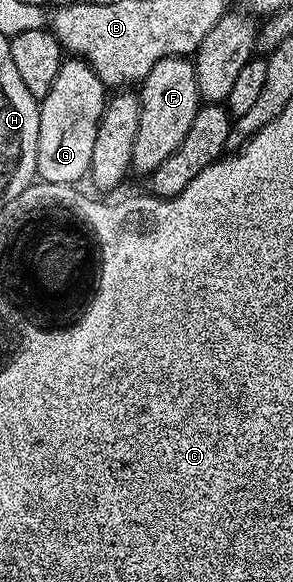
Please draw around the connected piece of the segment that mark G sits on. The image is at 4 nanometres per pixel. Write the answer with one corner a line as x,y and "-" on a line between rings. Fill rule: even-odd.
68,57
53,80
53,88
39,102
39,135
37,136
37,174
44,182
79,184
91,172
93,143
105,105
103,81
88,62

